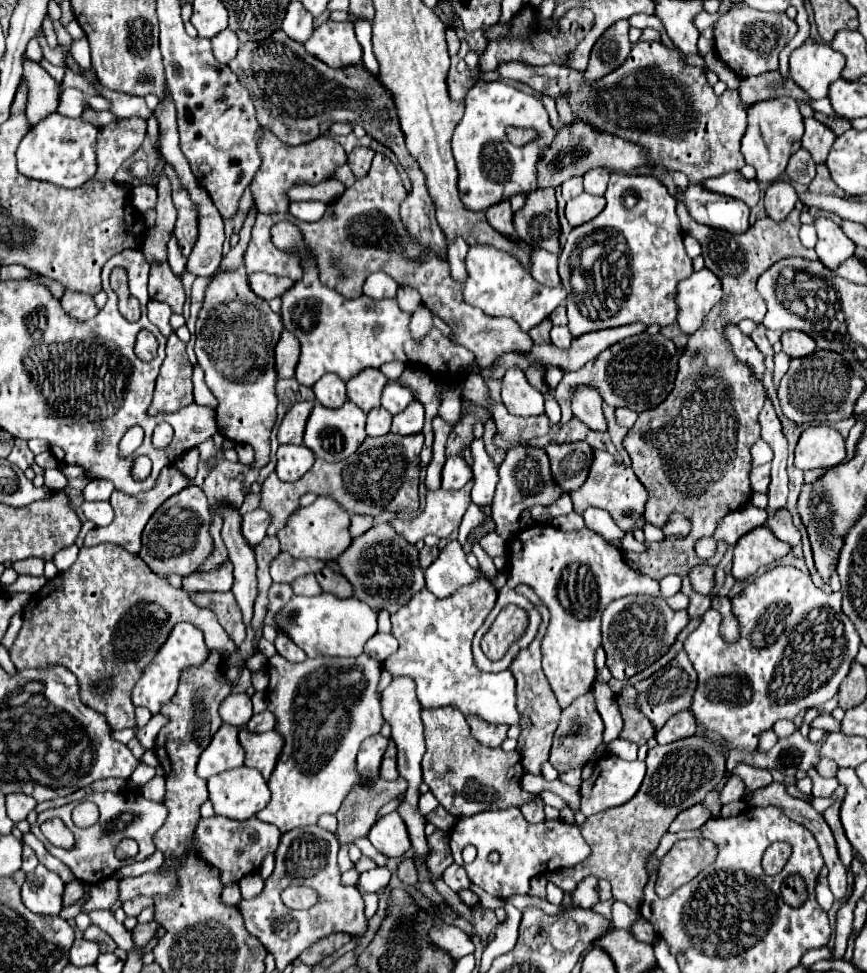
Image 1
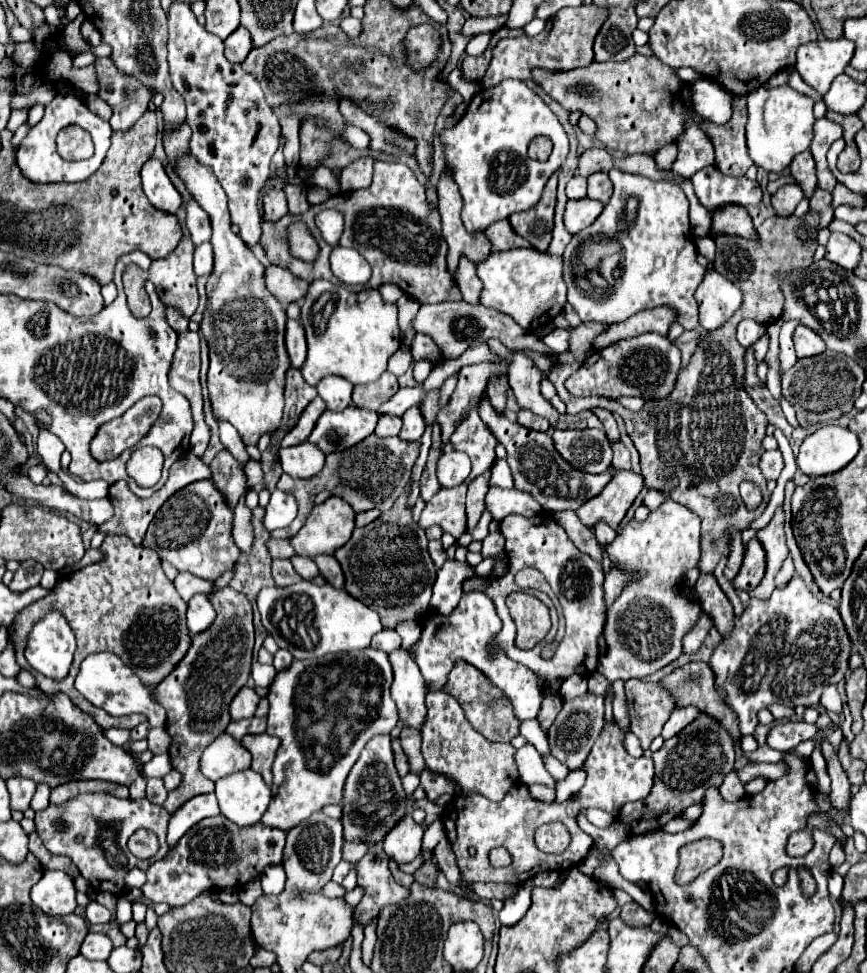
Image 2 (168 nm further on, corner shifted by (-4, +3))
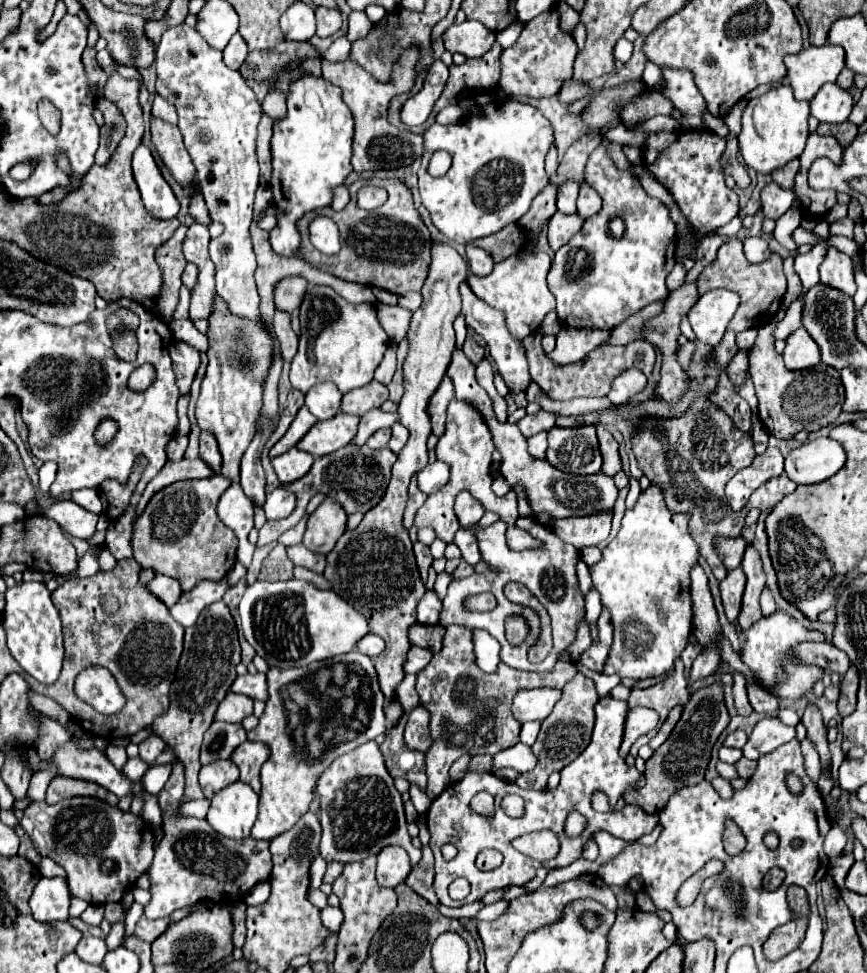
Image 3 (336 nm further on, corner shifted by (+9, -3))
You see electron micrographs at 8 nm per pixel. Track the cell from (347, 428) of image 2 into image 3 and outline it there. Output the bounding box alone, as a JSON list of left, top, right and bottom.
[297,414,359,458]

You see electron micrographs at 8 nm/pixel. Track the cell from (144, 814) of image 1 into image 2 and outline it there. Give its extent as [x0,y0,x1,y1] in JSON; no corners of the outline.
[34,792,170,896]

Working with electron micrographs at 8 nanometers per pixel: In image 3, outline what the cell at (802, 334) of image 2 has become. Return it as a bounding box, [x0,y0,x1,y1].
[783,328,821,370]

